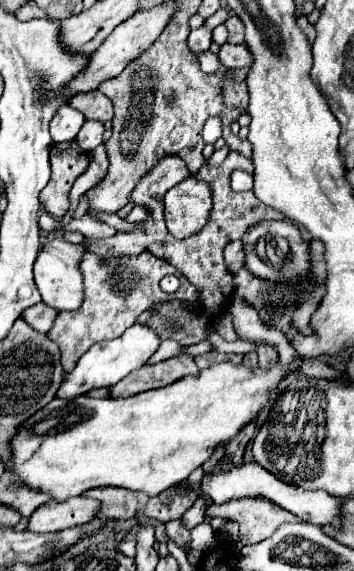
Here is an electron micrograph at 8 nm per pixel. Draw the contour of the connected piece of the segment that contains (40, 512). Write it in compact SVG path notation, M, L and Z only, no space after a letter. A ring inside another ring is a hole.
M72 497L66 499L64 503L48 501L32 513L28 529L36 533L62 531L62 529L80 527L100 515L102 515L102 503L96 499Z

